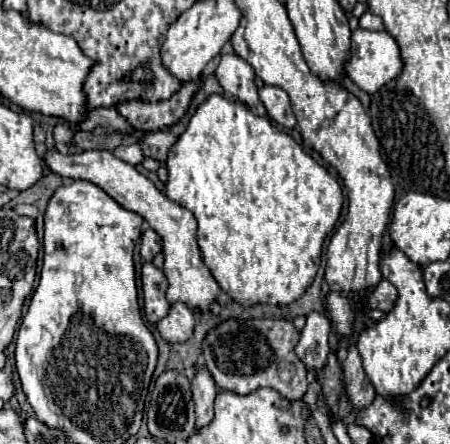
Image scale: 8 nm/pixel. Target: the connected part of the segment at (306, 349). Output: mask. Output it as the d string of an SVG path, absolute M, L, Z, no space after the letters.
M312 311L300 331L300 341L296 345L296 355L308 369L322 369L326 355L330 351L330 319L318 311Z

